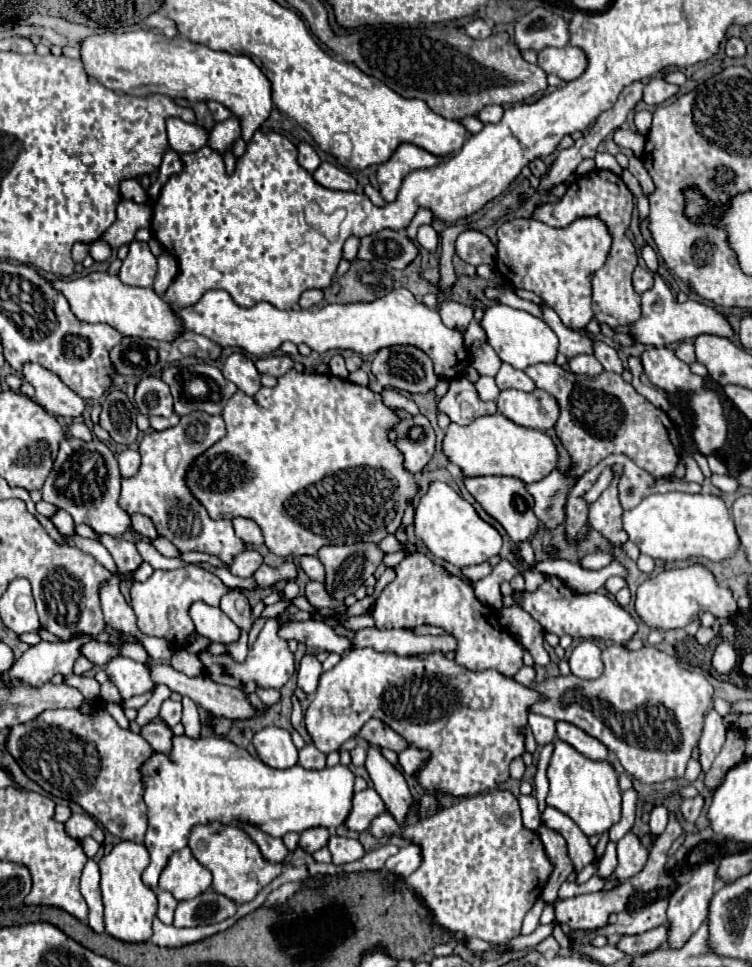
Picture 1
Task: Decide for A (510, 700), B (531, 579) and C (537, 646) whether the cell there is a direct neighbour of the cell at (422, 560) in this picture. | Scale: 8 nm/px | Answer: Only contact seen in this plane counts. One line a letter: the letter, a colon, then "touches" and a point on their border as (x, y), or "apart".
A: touches (480, 670)
B: apart
C: touches (509, 632)

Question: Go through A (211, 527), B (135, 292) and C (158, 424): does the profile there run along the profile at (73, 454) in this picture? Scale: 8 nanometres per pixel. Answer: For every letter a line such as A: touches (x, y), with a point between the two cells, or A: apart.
A: touches (119, 498)
B: apart
C: apart

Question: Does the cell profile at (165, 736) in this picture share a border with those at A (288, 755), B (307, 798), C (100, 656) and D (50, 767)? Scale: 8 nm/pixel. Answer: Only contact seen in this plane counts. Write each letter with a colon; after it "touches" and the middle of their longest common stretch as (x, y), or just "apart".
A: apart
B: touches (169, 750)
C: apart
D: touches (147, 741)

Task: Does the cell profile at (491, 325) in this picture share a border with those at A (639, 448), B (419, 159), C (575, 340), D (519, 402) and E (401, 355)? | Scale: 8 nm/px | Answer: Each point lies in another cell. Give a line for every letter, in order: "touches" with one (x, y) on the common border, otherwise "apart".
A: touches (538, 363)
B: apart
C: touches (553, 332)
D: apart
E: apart

